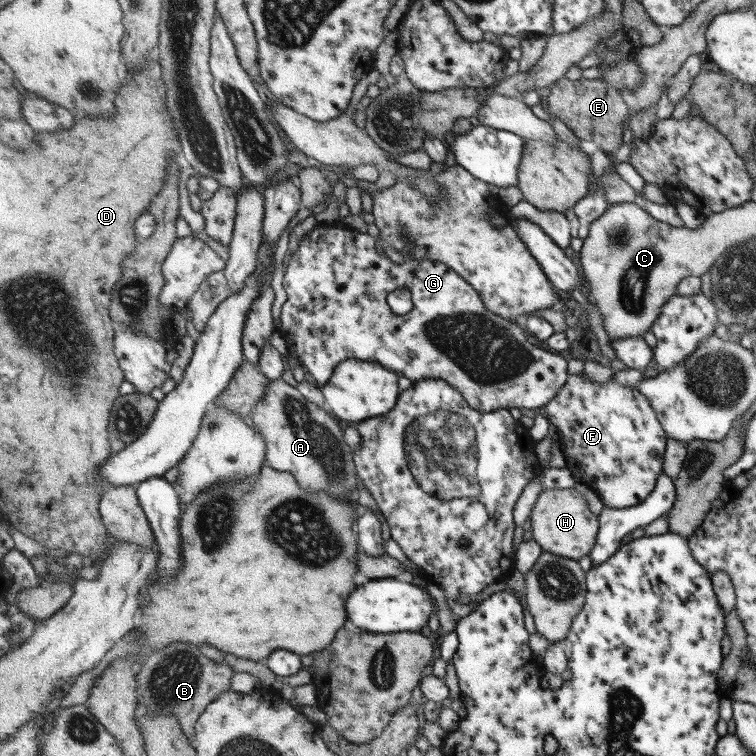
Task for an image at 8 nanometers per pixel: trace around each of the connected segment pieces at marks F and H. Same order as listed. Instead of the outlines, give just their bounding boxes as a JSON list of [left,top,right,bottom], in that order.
[[545,372,668,508],[530,488,600,560]]

